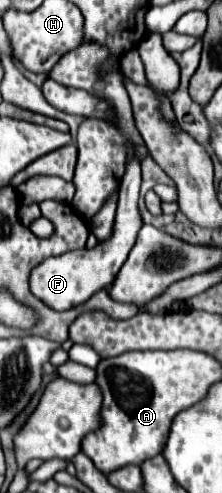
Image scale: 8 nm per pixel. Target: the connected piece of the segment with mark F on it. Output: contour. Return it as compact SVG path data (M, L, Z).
M135 157L129 159L127 171L121 181L121 193L119 193L119 205L117 205L117 215L115 215L115 225L113 233L107 241L99 241L93 249L77 249L73 253L63 253L57 257L49 257L41 261L37 267L33 267L33 273L29 277L29 287L31 293L41 299L45 305L57 311L73 309L81 303L85 303L93 293L109 287L119 273L123 261L127 259L139 229L143 227L141 211L137 207L139 199L139 185L141 185L141 165Z

